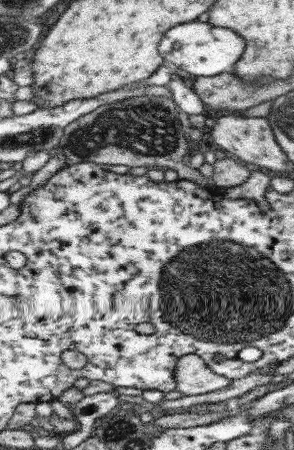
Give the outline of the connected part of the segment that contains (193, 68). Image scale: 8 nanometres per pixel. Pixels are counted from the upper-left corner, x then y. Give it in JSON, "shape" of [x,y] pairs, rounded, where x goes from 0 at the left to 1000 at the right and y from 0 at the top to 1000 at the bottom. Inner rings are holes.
{"shape":[[[667,44],[616,51],[571,69],[541,111],[561,133],[633,160],[667,171],[724,171],[748,162],[799,162],[803,142],[827,131],[840,109],[837,96],[803,67]]]}

